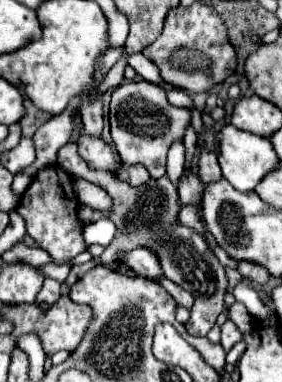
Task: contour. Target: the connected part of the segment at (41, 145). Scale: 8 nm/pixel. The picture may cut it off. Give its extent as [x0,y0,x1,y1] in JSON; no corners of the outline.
[22,103,74,175]

